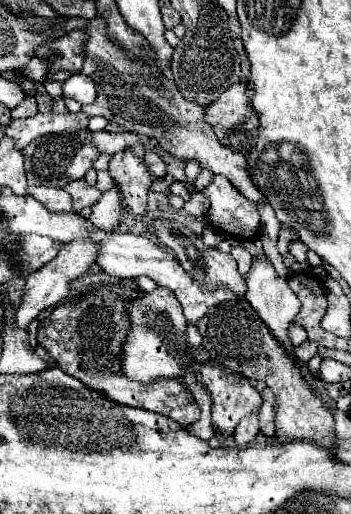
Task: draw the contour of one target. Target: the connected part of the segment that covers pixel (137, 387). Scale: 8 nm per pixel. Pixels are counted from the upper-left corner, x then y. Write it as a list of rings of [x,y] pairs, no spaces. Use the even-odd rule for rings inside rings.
[[[125,279],[119,283],[95,283],[89,291],[81,293],[73,301],[57,305],[49,319],[39,327],[37,341],[51,353],[53,361],[71,377],[79,379],[89,389],[95,389],[103,397],[145,411],[153,411],[177,421],[183,429],[193,425],[201,411],[193,395],[183,387],[179,379],[159,379],[151,385],[139,381],[129,381],[121,369],[123,345],[127,341],[131,321],[127,317],[125,301],[133,301],[141,293],[141,287],[135,279]],[[121,293],[121,295],[119,295]]]

